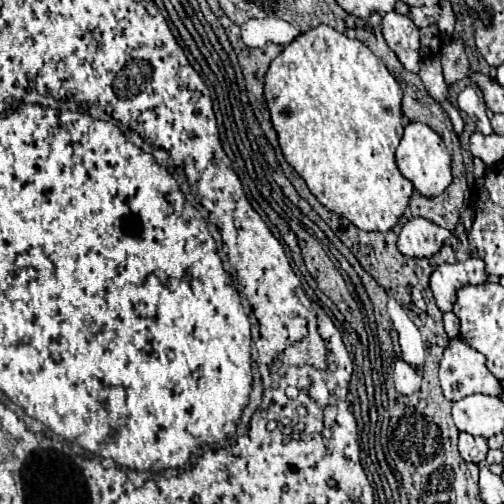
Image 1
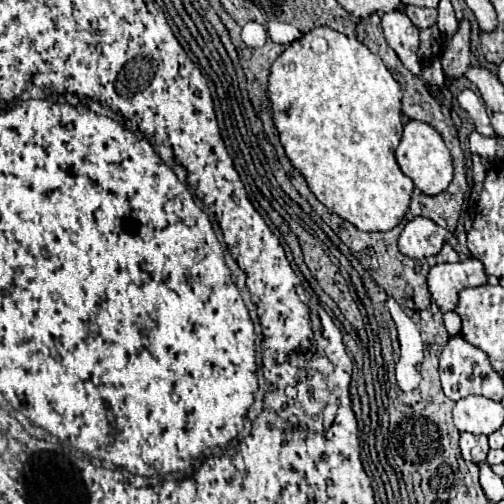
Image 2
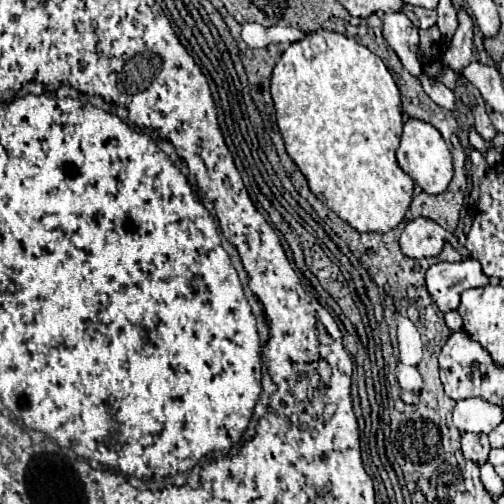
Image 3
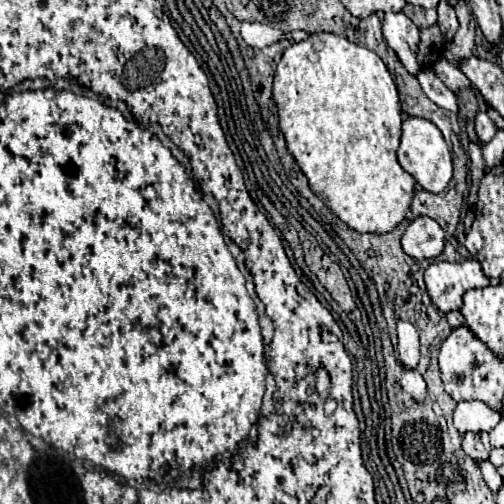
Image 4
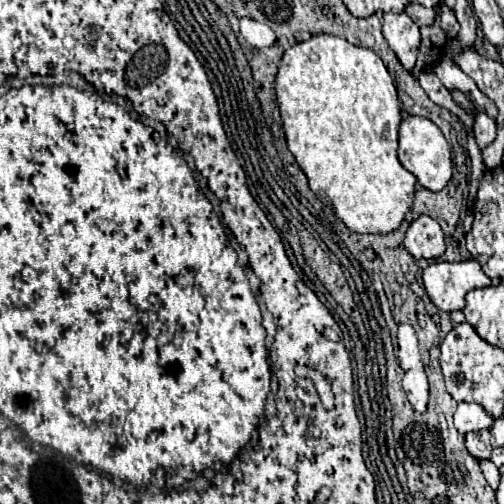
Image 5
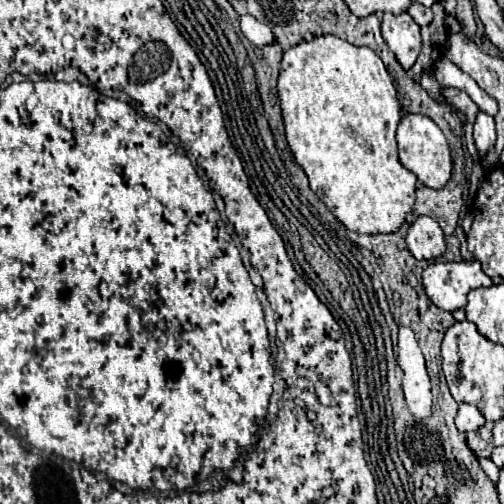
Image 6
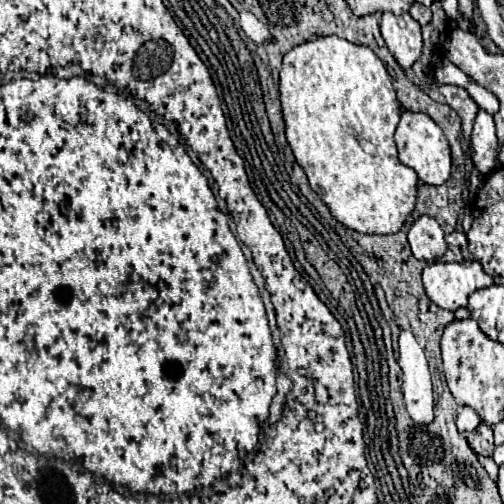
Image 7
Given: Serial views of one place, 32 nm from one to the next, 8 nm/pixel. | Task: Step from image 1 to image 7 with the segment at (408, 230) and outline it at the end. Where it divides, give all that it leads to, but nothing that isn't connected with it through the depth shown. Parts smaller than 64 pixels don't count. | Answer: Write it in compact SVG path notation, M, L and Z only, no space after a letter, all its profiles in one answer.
M420 216L410 232L408 232L408 244L412 248L414 258L434 262L436 258L444 256L446 252L446 242L444 242L444 232L440 224L430 218L430 216Z

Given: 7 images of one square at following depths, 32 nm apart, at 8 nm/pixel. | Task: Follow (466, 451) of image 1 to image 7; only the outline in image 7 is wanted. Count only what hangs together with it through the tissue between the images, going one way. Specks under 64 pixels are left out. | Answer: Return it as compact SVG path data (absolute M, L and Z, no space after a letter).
M480 424L474 432L468 432L468 444L470 448L480 454L480 456L492 456L494 452L494 440L492 440L492 430L486 424Z

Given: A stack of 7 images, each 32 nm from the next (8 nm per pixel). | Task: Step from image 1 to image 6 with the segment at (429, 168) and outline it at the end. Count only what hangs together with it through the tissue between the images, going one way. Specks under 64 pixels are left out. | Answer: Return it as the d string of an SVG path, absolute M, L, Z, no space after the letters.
M406 114L398 124L396 140L398 140L398 156L400 156L400 162L404 168L414 172L416 178L432 190L440 190L446 186L446 182L450 180L450 174L452 174L450 146L446 142L442 130L428 116Z

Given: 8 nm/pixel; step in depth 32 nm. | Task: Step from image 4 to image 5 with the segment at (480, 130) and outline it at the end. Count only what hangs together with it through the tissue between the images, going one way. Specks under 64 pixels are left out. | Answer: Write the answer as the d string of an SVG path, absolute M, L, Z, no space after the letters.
M480 110L480 112L476 114L474 136L476 136L476 142L478 142L480 148L488 146L488 144L494 140L494 136L496 136L496 122L494 122L490 116L486 116L484 110Z

